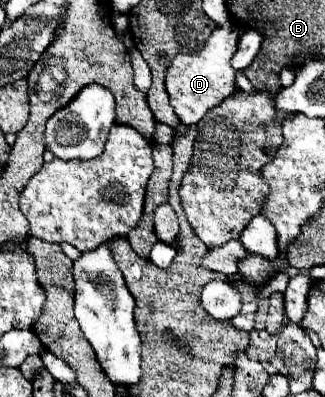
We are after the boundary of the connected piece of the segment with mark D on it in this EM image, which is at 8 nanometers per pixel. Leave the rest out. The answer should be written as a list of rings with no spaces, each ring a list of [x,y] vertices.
[[[228,21],[215,28],[199,53],[173,57],[167,69],[165,85],[168,95],[171,95],[171,105],[175,114],[184,125],[197,125],[211,107],[219,105],[225,97],[233,93],[237,71],[231,67],[231,59],[237,50],[238,40],[239,28]]]

